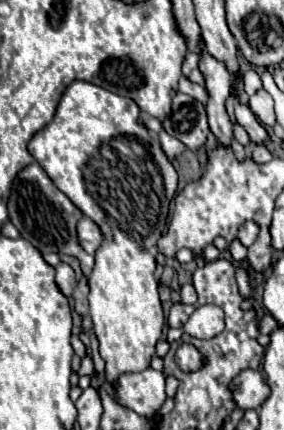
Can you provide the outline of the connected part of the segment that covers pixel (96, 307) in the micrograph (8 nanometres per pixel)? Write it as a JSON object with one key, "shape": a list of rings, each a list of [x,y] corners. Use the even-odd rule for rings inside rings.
{"shape":[[[74,81],[64,91],[54,119],[40,129],[28,143],[30,155],[50,175],[54,185],[102,231],[104,241],[96,251],[90,285],[90,317],[100,341],[100,357],[106,361],[106,381],[114,383],[122,373],[144,371],[154,355],[156,341],[162,335],[164,311],[158,297],[158,281],[154,279],[158,239],[166,229],[168,207],[178,187],[178,173],[166,157],[160,141],[140,123],[140,107],[116,93],[110,93],[88,81]]]}

